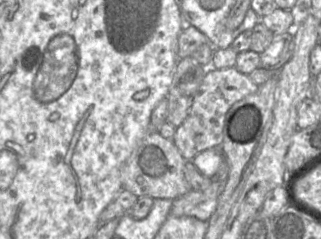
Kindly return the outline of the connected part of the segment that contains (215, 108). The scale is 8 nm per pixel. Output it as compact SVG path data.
M235 66L224 69L207 68L203 81L196 93L189 113L176 128L173 141L185 161L212 148L220 148L224 139L226 115L236 102L255 93L257 86L248 75L239 72Z

